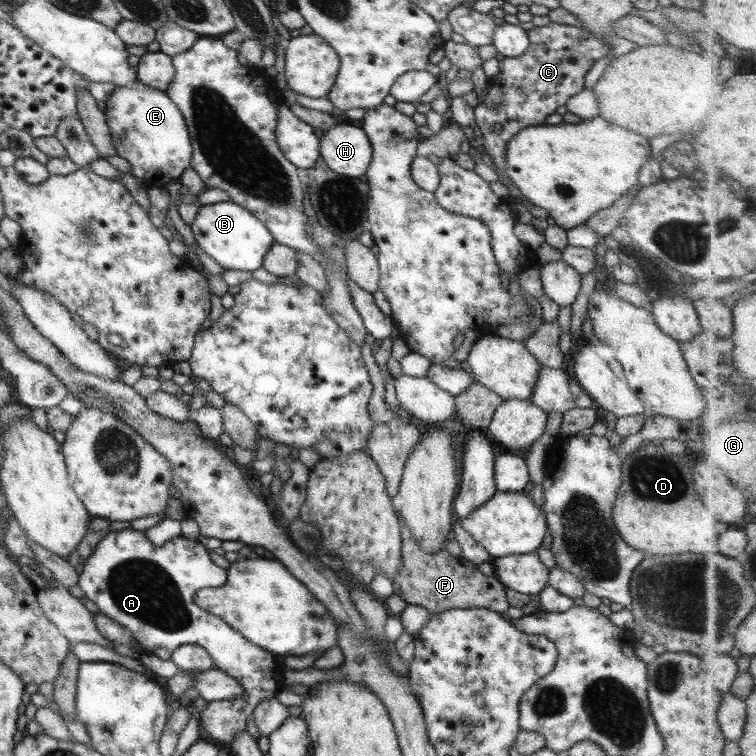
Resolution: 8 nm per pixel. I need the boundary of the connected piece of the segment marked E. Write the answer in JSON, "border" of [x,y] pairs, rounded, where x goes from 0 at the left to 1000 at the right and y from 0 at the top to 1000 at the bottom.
{"border":[[[180,106],[153,115],[140,132],[139,155],[147,172],[152,204],[168,212],[173,230],[188,239],[192,250],[220,247],[251,222],[254,184],[238,144],[220,120],[206,119]]]}

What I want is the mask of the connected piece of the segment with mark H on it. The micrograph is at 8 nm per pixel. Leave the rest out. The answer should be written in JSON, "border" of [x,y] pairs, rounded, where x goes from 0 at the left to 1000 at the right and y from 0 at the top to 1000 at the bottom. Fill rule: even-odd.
{"border":[[[463,163],[444,164],[429,173],[422,197],[437,225],[463,235],[481,237],[493,208],[481,171]]]}

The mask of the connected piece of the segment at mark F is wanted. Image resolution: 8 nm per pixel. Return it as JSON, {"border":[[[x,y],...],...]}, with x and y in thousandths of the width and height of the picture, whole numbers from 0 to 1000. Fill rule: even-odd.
{"border":[[[526,676],[526,688],[529,688],[530,698],[530,750],[525,761],[520,765],[520,786],[529,788],[540,800],[560,802],[570,811],[583,811],[595,806],[620,806],[627,803],[643,803],[657,811],[669,810],[673,796],[669,788],[668,775],[657,766],[655,761],[640,761],[634,753],[634,747],[615,741],[610,734],[601,735],[586,725],[579,730],[563,733],[553,722],[553,718],[545,710],[542,701],[534,694],[532,681]]]}

